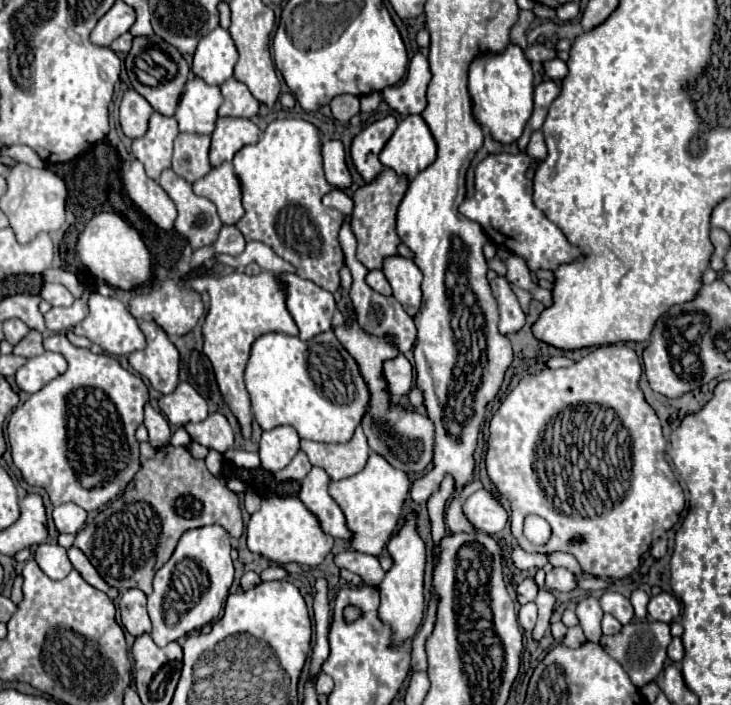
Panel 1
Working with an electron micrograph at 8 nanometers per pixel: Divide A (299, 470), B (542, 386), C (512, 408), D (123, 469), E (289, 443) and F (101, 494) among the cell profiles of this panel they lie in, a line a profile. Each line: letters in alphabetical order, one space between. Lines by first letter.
A
B C
D F
E

